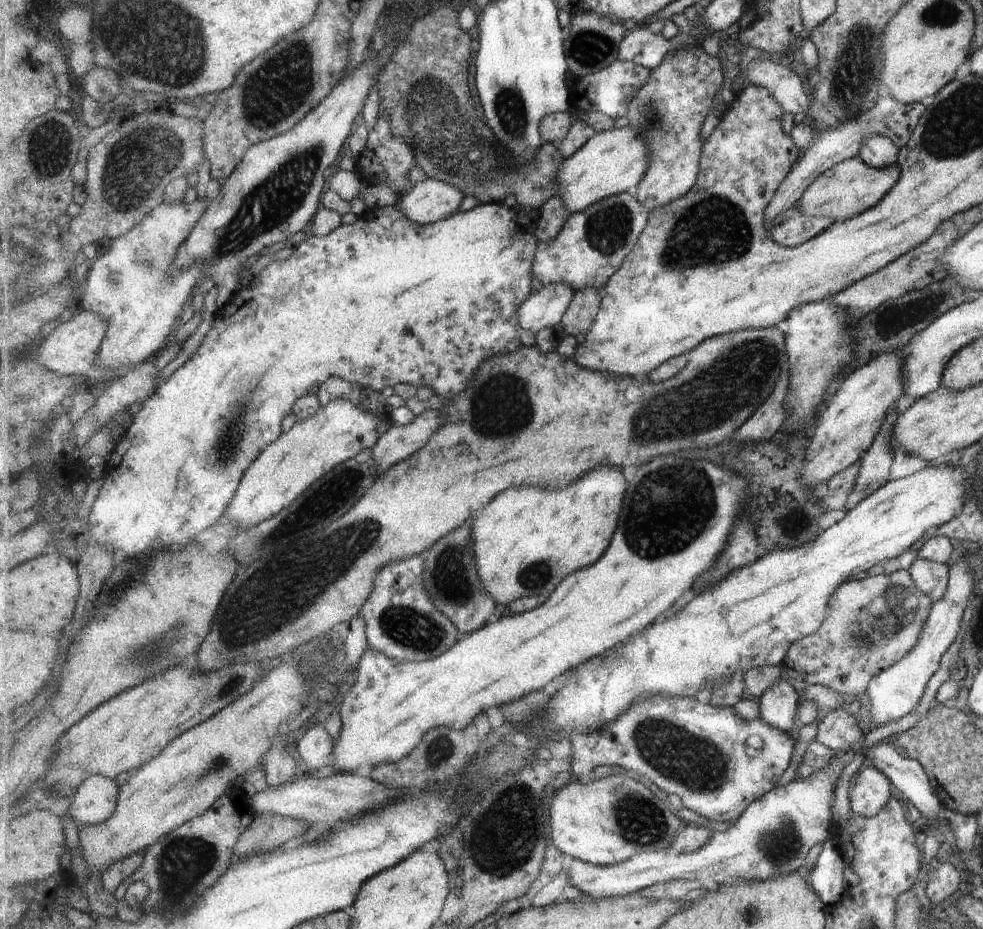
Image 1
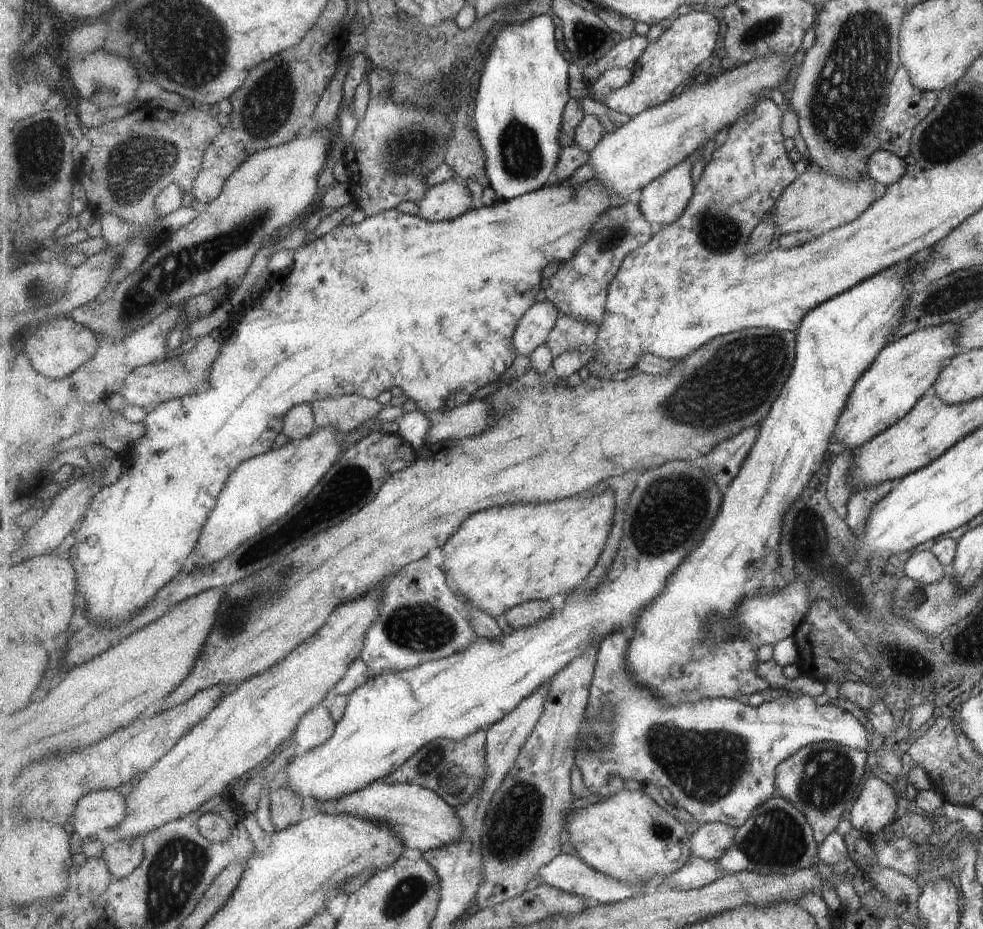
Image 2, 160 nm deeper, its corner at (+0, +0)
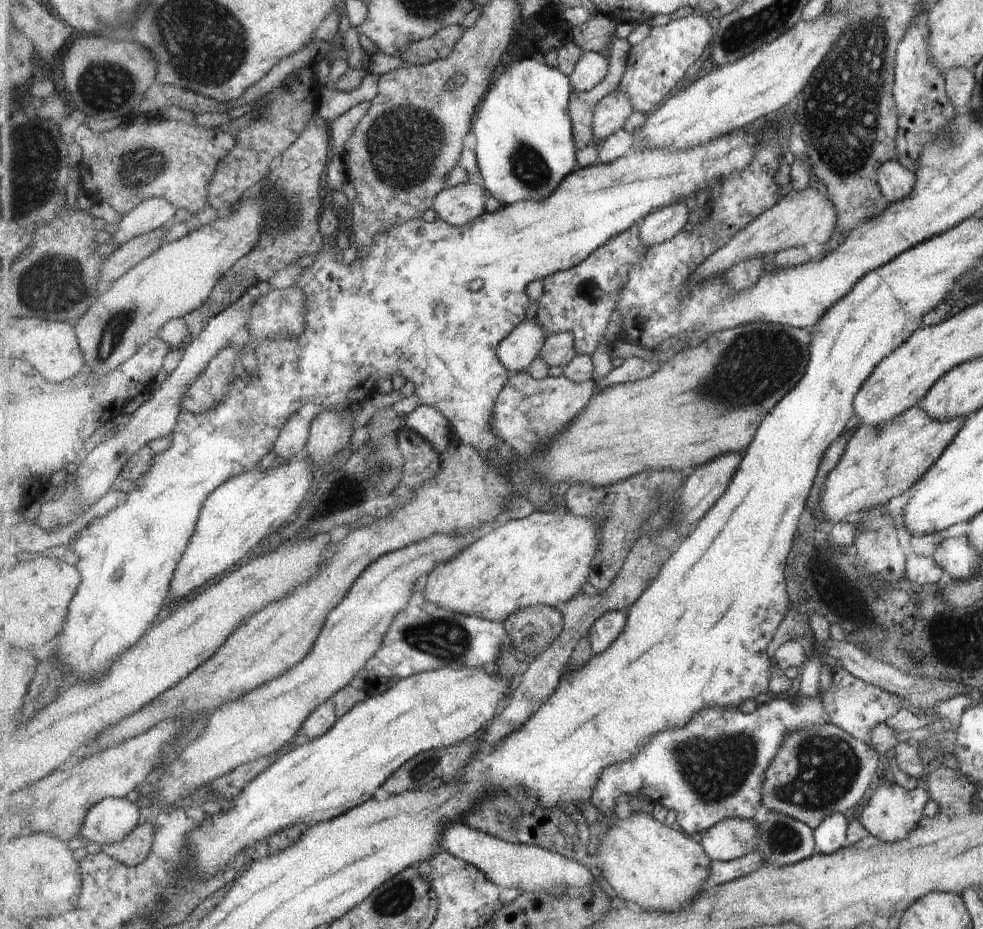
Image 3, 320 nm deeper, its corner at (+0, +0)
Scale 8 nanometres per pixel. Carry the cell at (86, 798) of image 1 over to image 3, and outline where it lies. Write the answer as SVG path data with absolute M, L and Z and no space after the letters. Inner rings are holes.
M109 797L87 815L81 836L100 845L122 843L139 826L139 806L126 797Z

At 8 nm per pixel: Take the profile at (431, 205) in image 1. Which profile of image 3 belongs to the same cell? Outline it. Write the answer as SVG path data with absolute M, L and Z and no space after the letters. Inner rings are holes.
M471 182L454 187L447 186L434 200L433 210L437 218L462 227L485 214L488 197L489 193L485 188Z

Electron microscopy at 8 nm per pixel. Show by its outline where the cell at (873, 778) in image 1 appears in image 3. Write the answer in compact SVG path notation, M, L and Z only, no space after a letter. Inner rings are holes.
M889 777L886 782L881 784L873 795L867 800L865 807L859 812L859 824L876 839L886 843L894 843L907 838L912 828L923 817L923 806L929 800L928 792L922 785L911 789L910 791L896 785Z

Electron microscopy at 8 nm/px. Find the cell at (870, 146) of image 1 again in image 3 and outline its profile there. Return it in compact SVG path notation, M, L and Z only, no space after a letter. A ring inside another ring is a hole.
M885 161L876 171L876 183L885 200L891 203L906 199L913 188L915 177L897 161Z

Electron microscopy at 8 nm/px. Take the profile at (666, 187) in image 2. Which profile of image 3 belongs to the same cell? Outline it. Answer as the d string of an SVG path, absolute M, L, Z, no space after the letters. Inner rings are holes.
M680 201L646 216L640 226L642 243L651 248L674 239L687 226L690 211L685 201Z

